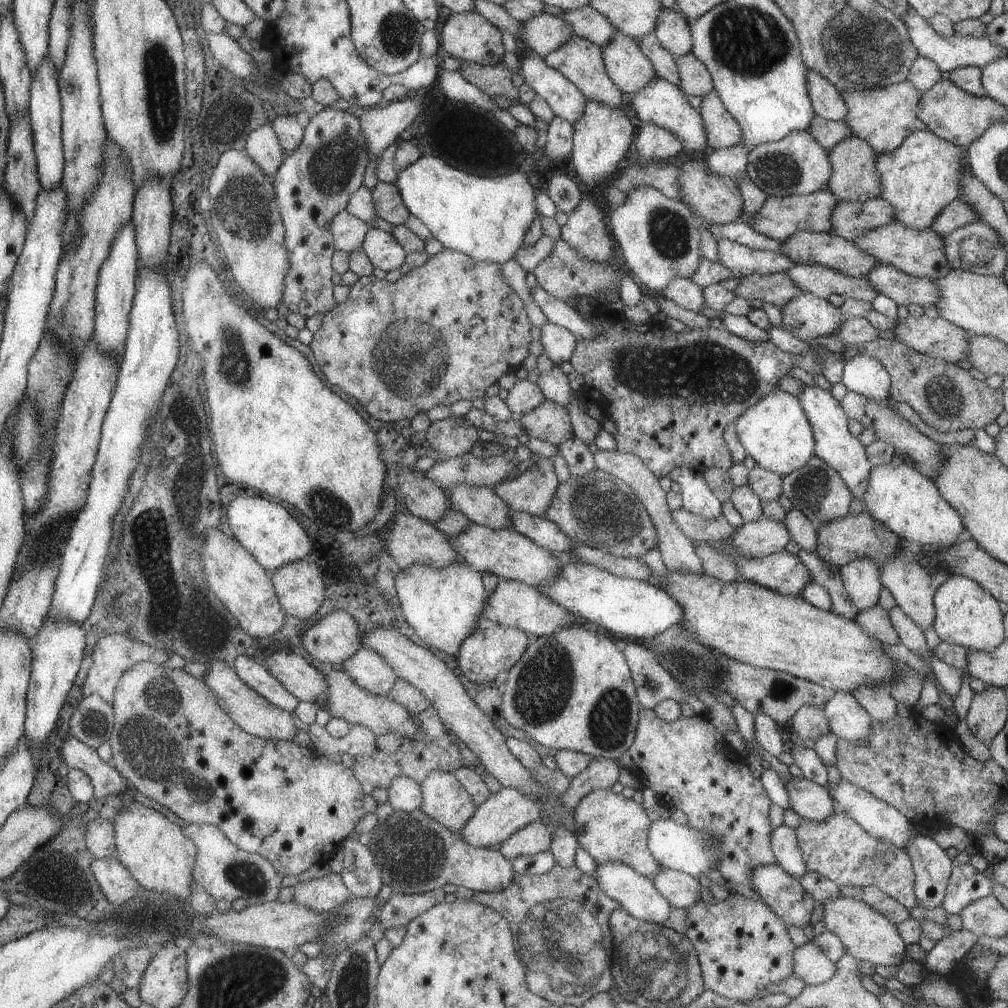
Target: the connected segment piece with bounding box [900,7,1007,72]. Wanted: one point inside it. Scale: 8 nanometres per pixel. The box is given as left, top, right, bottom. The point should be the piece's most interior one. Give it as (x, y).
(948, 53)

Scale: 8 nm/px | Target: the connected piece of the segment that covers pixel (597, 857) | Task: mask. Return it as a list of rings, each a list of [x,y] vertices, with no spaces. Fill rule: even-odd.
[[[595,789],[586,793],[572,810],[574,837],[595,863],[606,860],[619,861],[632,868],[637,874],[649,877],[658,872],[660,864],[649,852],[646,836],[651,822],[647,819],[641,804],[626,799],[611,789]]]

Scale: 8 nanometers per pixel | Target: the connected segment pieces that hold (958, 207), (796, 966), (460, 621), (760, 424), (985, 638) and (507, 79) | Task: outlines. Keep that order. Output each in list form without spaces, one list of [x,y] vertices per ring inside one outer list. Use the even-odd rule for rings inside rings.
[[[953,199],[946,204],[931,221],[929,228],[936,235],[944,237],[956,228],[977,221],[976,214],[961,199]]]
[[[812,940],[794,947],[791,966],[791,975],[801,978],[805,985],[821,984],[829,980],[835,970],[834,962]]]
[[[461,559],[438,569],[423,563],[410,564],[403,570],[395,569],[394,587],[400,609],[405,617],[403,626],[409,628],[409,633],[414,632],[425,648],[431,646],[452,656],[456,656],[459,643],[477,628],[476,620],[482,611],[483,601],[488,595],[482,583],[482,573]]]
[[[779,389],[768,392],[735,420],[738,441],[761,468],[785,476],[801,468],[814,455],[811,427],[796,396]]]
[[[953,575],[940,584],[932,596],[932,622],[939,640],[966,649],[991,652],[1004,639],[1004,626],[999,604],[982,586],[970,578]]]
[[[460,61],[460,75],[483,94],[491,96],[505,96],[510,104],[517,104],[517,87],[511,83],[512,71],[507,69],[503,61],[491,66],[481,66],[471,61]]]

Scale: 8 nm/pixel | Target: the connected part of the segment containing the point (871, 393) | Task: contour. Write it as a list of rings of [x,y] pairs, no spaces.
[[[855,355],[844,361],[841,380],[847,391],[853,391],[871,400],[887,400],[890,394],[890,376],[882,364],[867,355]]]

